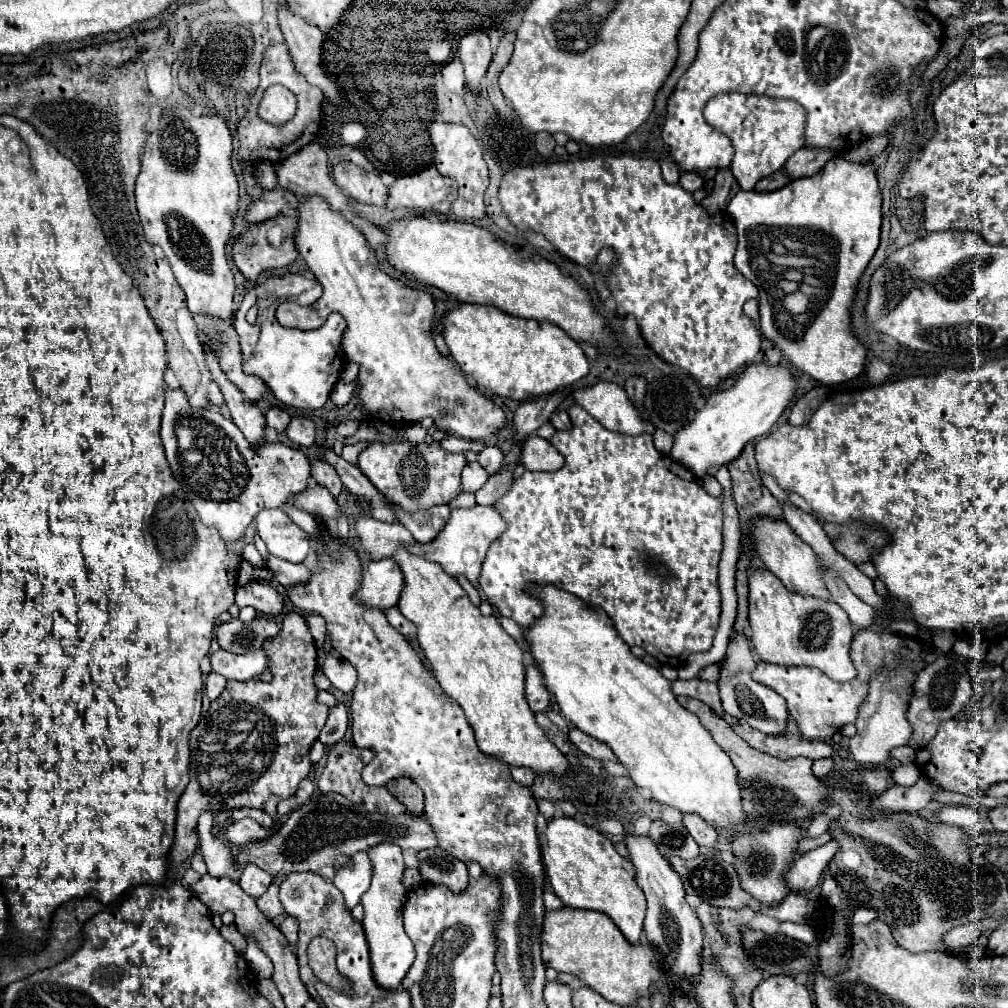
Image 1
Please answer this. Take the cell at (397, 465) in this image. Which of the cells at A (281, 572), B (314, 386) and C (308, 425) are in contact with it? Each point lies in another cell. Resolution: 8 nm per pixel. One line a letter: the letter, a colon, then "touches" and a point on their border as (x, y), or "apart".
A: apart
B: apart
C: apart

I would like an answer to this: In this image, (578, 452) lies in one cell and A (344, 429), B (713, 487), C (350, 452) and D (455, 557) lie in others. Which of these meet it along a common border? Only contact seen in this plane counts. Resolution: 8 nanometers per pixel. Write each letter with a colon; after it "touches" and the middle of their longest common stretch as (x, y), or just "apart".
A: apart
B: touches (707, 491)
C: apart
D: touches (492, 543)

